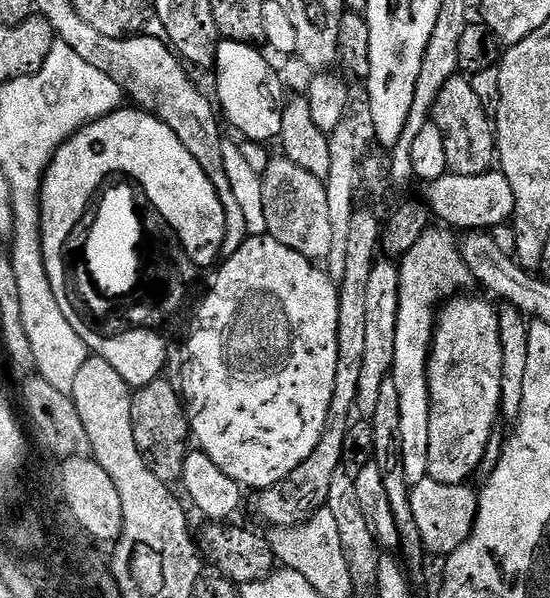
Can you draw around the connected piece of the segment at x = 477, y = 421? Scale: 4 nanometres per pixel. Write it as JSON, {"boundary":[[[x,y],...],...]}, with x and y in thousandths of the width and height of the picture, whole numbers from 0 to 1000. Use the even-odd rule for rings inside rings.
{"boundary":[[[851,490],[816,498],[798,515],[785,587],[778,592],[778,799],[804,804],[804,811],[849,809],[858,791],[875,783],[891,731],[904,719],[913,664],[909,522],[880,500],[856,500]]]}

